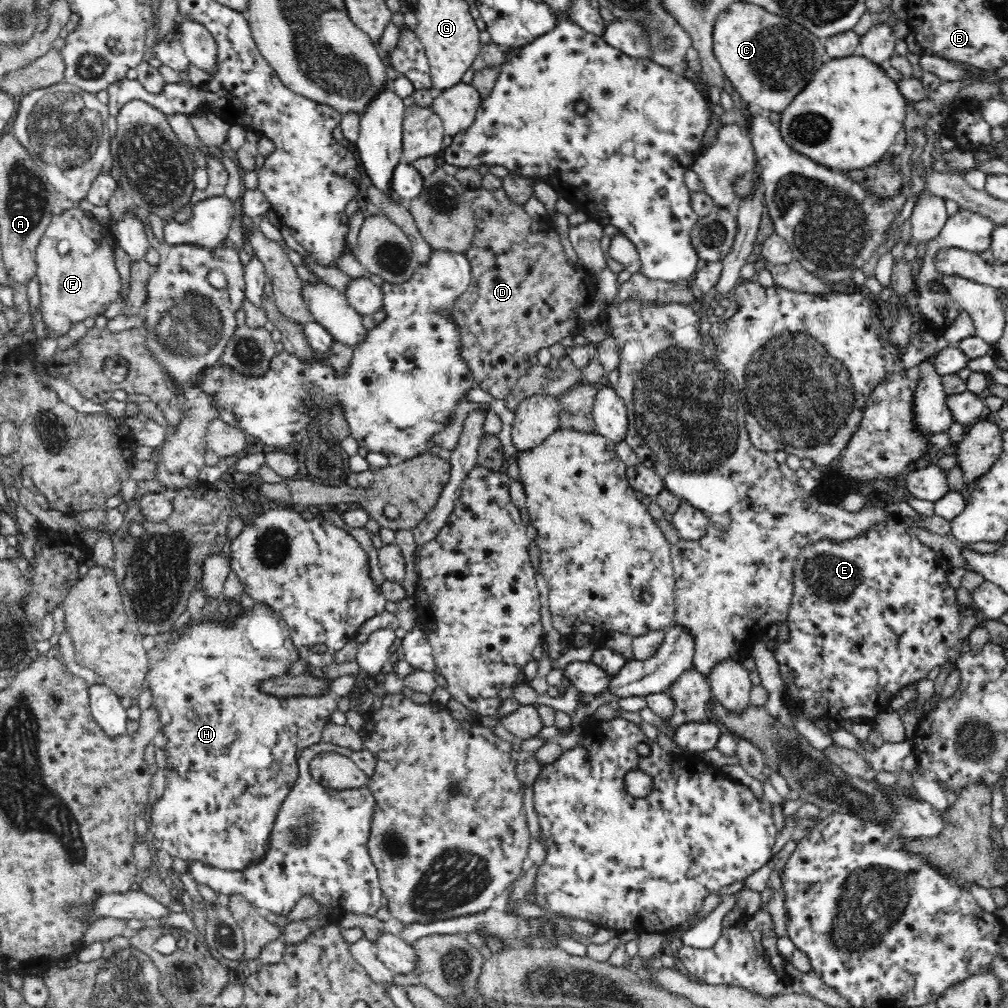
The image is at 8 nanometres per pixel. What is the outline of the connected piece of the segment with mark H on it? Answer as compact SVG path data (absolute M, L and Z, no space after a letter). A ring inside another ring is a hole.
M255 603L254 606L250 610L243 609L243 612L237 614L233 620L229 622L218 622L214 619L206 619L202 618L198 622L190 623L186 625L183 623L181 627L172 628L167 634L163 634L160 636L156 636L156 644L153 648L147 650L146 657L148 657L148 672L146 672L146 676L144 676L144 682L146 684L146 688L150 689L150 695L144 699L144 707L152 708L152 710L156 709L158 711L158 728L160 732L162 732L167 738L167 744L163 748L165 752L165 756L167 759L168 764L166 764L166 779L165 779L165 788L164 788L164 795L160 800L154 803L153 806L150 807L149 813L147 814L146 818L148 821L148 841L150 844L155 846L158 851L166 851L168 854L172 855L176 858L181 858L186 864L193 863L194 861L198 861L200 863L206 863L210 865L210 867L222 869L223 871L239 871L251 866L256 866L260 864L260 861L265 859L266 853L270 848L271 843L271 835L274 832L274 824L276 824L276 818L278 818L278 812L280 812L280 808L282 808L282 803L290 794L290 790L294 788L294 784L296 784L296 780L299 778L299 765L298 765L298 757L299 754L303 749L307 747L314 746L316 744L321 743L322 741L322 731L324 727L330 722L330 714L336 711L336 697L334 695L326 695L320 697L314 696L272 696L271 694L266 694L261 689L261 684L268 679L275 679L276 677L281 677L290 673L290 666L294 664L297 660L300 660L301 654L299 650L296 648L296 645L293 643L292 638L290 638L290 631L285 624L284 620L274 612L269 606L265 604L257 604Z

